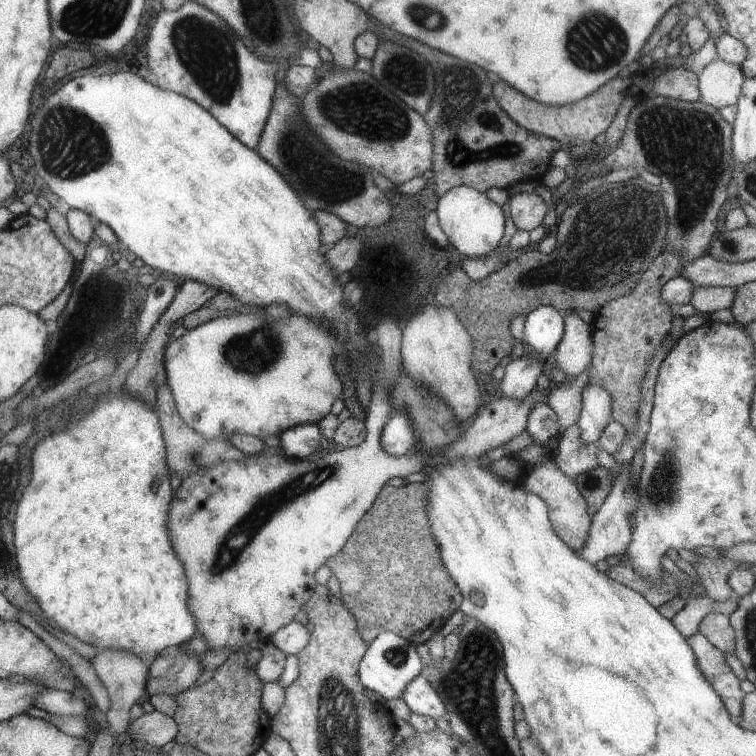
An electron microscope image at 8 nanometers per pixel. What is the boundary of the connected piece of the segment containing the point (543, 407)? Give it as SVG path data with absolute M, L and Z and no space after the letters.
M537 404L532 407L527 418L527 431L536 443L546 446L555 435L560 436L562 426L558 415L547 404Z

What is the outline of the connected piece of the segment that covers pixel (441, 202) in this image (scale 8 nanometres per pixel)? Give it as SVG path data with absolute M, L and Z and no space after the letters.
M458 185L440 196L437 203L440 226L446 233L450 246L464 257L487 257L500 244L504 236L504 212L486 193L478 189Z

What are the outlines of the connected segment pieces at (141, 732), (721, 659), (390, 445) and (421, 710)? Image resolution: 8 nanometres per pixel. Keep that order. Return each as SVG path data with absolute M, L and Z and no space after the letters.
M155 710L133 720L129 726L129 734L133 744L151 749L160 748L174 740L178 729L173 716Z
M700 631L687 639L697 657L698 668L721 696L730 716L740 716L744 707L745 692L740 689L740 680L727 663L725 653Z
M396 411L392 418L387 420L381 434L381 445L392 456L399 457L414 450L417 435L413 430L411 419L404 411Z
M417 674L407 684L401 697L412 713L429 716L434 720L446 715L445 704L442 702L441 696L422 674Z

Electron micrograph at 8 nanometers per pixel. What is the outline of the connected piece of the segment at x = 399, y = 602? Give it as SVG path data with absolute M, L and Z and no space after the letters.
M408 483L401 487L384 486L340 554L329 560L334 576L342 586L342 600L358 619L358 632L372 643L383 632L393 632L423 649L429 638L459 610L463 601L461 589L446 571L441 549L431 532L427 513L428 487Z

